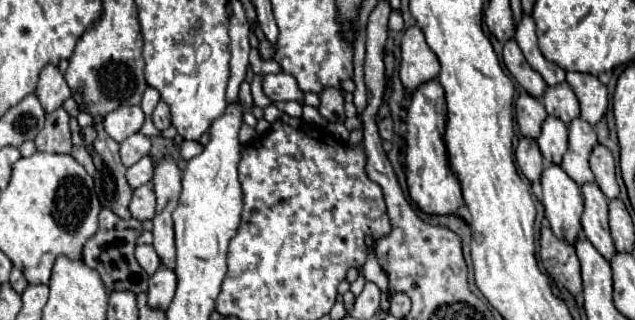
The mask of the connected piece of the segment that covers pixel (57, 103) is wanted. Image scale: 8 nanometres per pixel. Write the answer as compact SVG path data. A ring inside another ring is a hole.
M46 65L40 73L40 81L36 87L36 97L42 103L42 109L46 113L56 111L58 107L62 107L62 103L72 95L72 91L68 89L62 73L58 71L56 65Z

